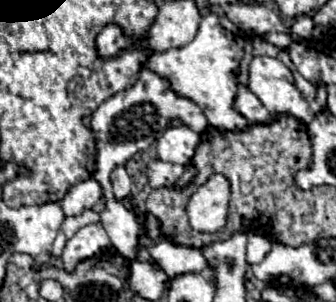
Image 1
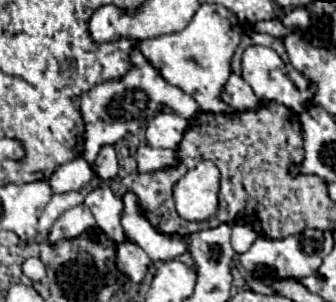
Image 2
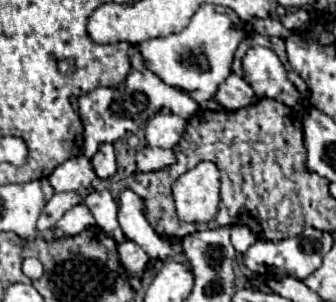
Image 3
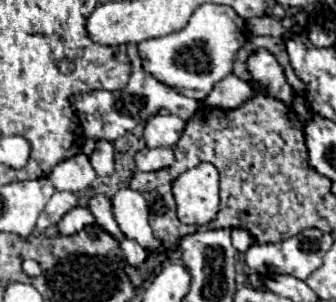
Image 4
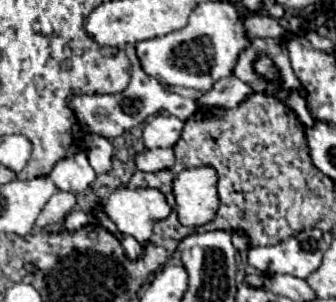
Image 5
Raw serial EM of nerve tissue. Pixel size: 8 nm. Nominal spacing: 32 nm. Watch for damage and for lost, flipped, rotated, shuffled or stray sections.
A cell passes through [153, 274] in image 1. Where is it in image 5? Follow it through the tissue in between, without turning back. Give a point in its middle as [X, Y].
[134, 249]

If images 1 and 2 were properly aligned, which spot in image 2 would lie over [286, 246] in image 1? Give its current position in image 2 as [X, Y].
[272, 236]

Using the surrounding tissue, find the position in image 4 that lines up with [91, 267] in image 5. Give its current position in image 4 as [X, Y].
[91, 267]

